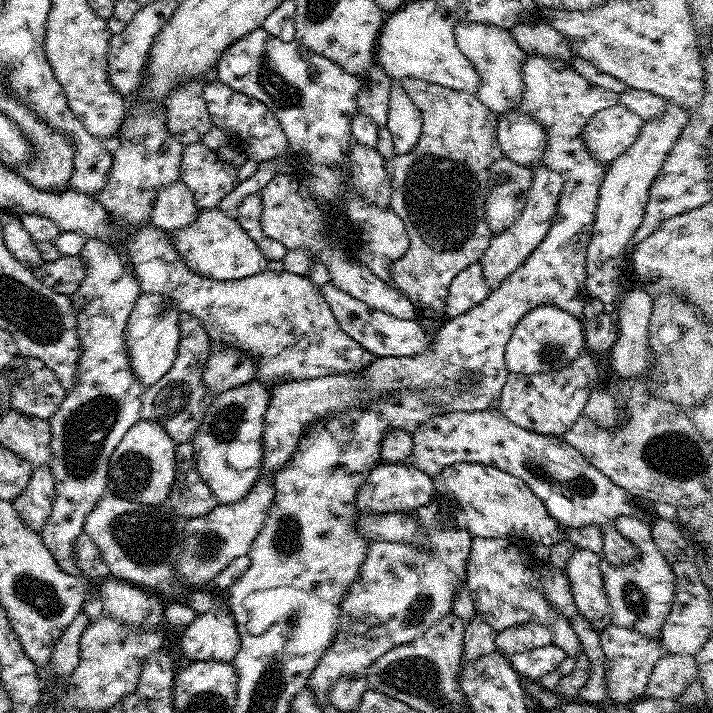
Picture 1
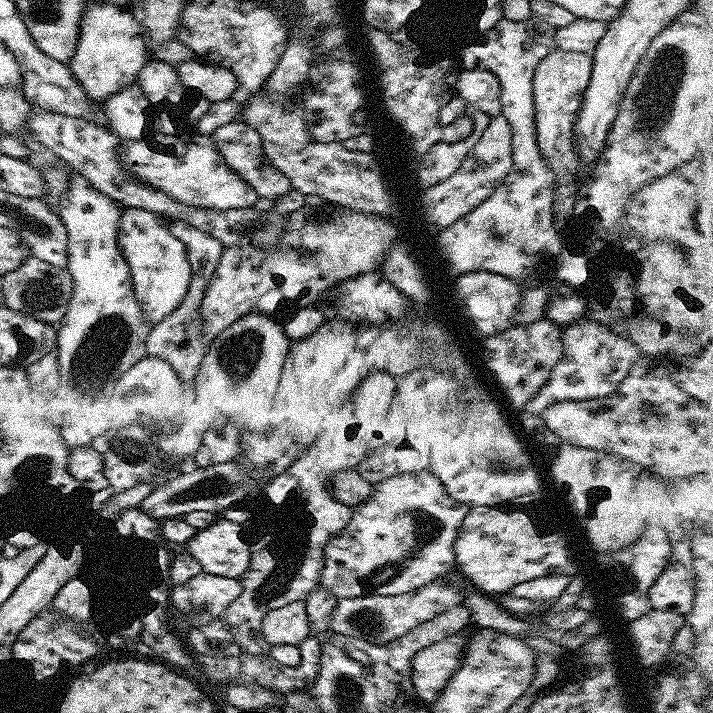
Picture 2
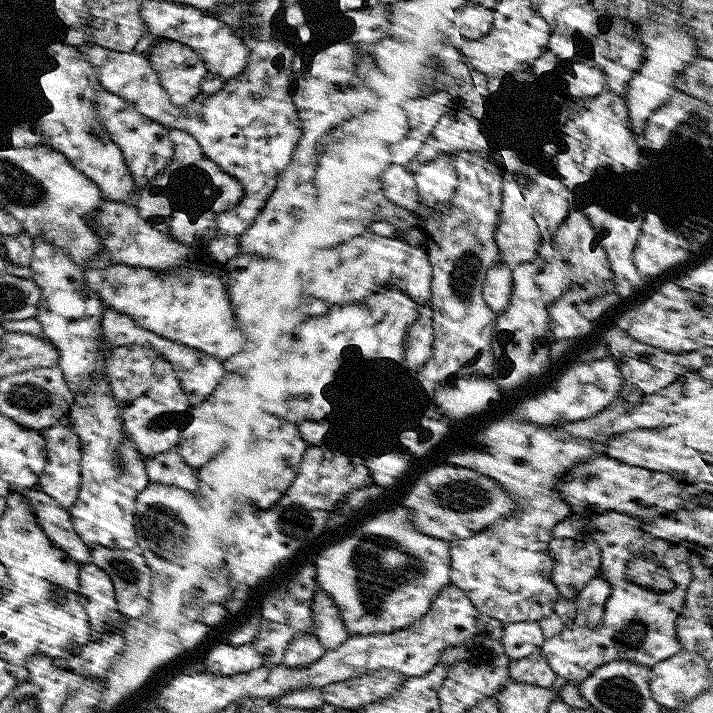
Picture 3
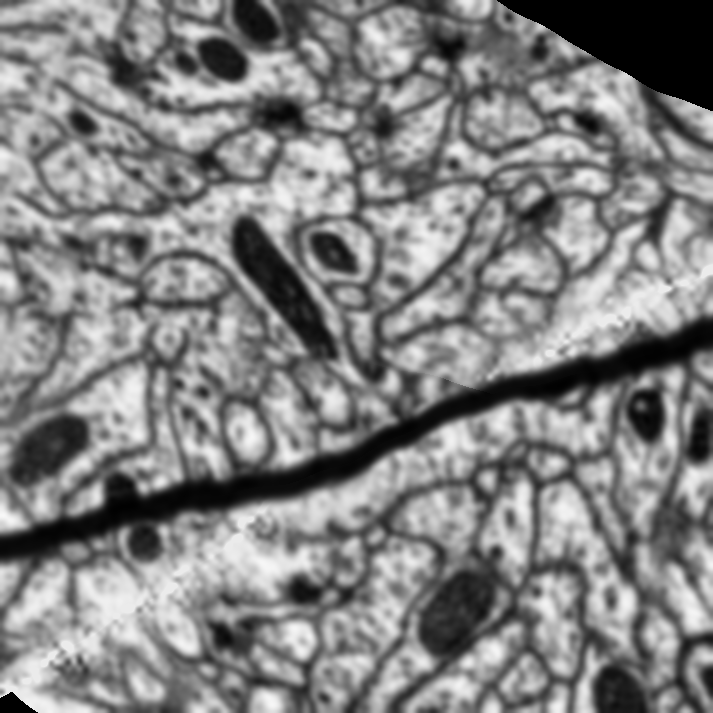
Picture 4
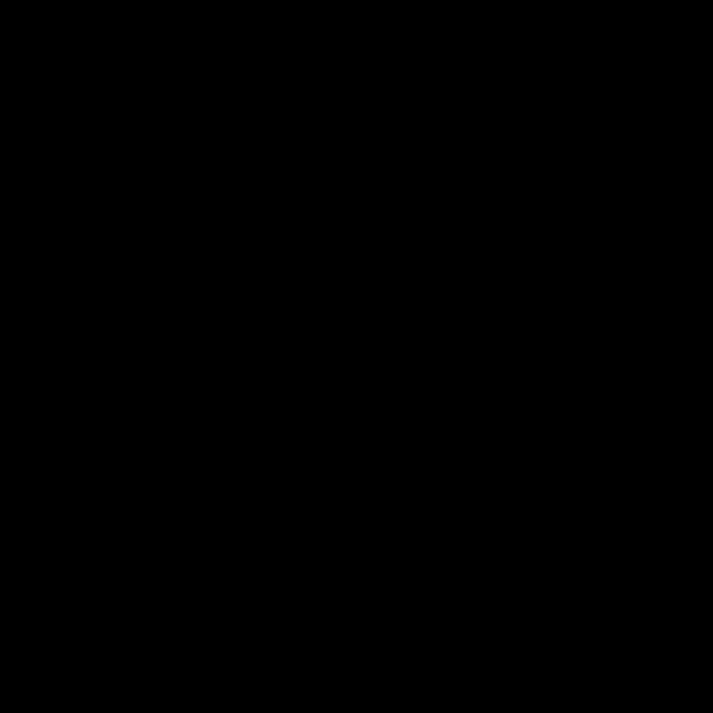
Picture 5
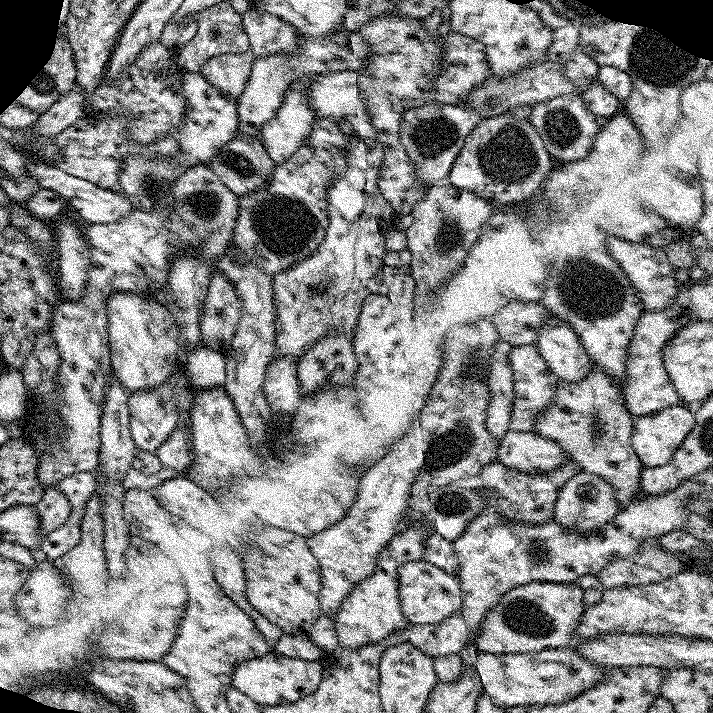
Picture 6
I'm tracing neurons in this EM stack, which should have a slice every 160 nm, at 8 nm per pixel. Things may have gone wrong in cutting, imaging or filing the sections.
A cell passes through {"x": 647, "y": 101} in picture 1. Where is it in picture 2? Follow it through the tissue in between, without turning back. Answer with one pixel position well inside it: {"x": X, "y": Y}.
{"x": 581, "y": 36}

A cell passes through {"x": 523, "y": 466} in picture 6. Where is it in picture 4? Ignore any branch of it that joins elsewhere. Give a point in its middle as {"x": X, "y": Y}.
{"x": 331, "y": 396}

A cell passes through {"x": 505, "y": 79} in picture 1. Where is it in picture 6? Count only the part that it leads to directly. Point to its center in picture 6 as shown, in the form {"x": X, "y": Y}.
{"x": 569, "y": 131}

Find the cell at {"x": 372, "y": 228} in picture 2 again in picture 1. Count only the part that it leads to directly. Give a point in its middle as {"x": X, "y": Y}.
{"x": 224, "y": 370}

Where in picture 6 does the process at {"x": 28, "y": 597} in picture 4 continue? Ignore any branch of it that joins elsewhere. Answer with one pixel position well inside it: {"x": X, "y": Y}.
{"x": 699, "y": 104}

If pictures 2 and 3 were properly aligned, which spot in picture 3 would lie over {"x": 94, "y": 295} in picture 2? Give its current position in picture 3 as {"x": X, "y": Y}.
{"x": 98, "y": 409}

